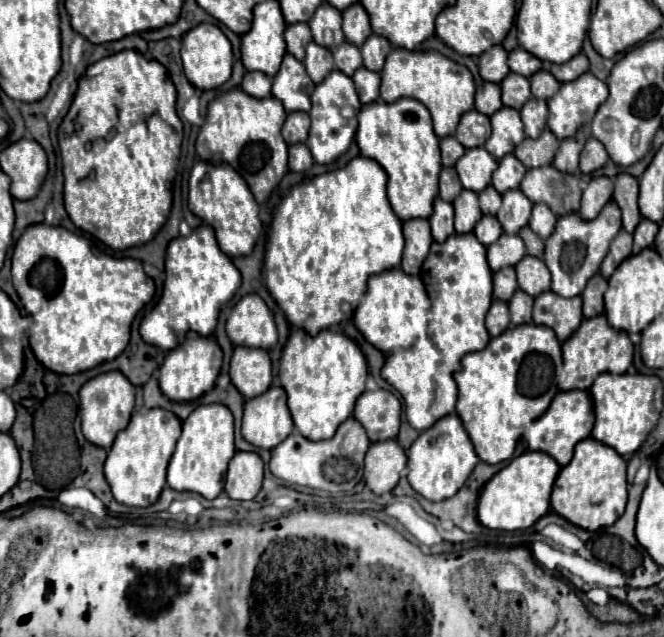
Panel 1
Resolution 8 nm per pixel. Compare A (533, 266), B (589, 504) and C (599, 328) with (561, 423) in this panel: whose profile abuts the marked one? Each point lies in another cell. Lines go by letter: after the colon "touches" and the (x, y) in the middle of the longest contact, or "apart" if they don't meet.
A: apart
B: touches (573, 451)
C: touches (573, 388)

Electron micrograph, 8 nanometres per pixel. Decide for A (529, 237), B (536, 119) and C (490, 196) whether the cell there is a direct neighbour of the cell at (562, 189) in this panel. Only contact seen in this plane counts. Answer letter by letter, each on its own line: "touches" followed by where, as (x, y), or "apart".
A: apart
B: apart
C: apart

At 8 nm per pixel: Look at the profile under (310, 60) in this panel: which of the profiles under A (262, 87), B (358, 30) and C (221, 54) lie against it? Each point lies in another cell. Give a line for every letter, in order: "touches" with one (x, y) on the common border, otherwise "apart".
A: apart
B: apart
C: apart

